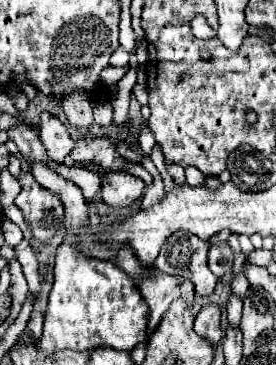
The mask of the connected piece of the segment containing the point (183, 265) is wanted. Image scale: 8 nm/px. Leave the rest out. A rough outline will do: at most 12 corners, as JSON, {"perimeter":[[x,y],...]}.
{"perimeter":[[193,234],[165,240],[155,266],[209,296],[217,276],[209,244]]}

